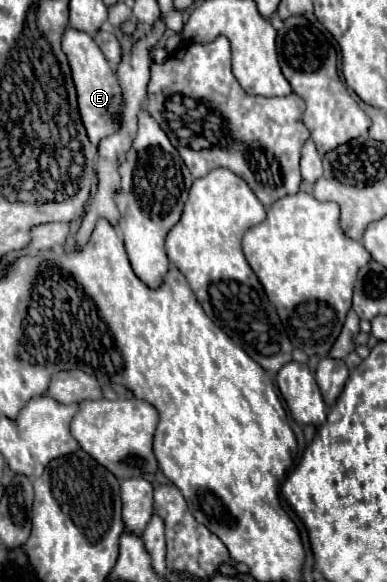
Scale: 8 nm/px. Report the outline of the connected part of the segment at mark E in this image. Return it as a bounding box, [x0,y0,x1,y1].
[62,27,122,145]

